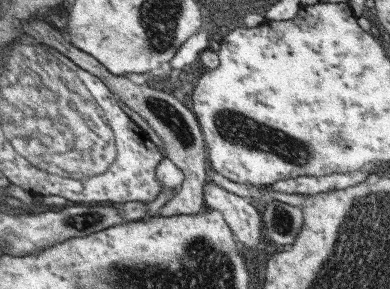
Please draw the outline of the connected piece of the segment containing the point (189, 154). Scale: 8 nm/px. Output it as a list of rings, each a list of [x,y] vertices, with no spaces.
[[[37,16],[31,18],[27,23],[28,29],[33,29],[43,44],[50,45],[59,53],[64,53],[65,57],[69,57],[71,64],[75,68],[84,69],[91,73],[94,77],[101,79],[103,85],[107,85],[107,89],[117,99],[120,100],[126,107],[135,111],[143,120],[153,128],[155,134],[163,143],[163,157],[170,159],[183,173],[183,181],[179,185],[177,191],[173,193],[172,197],[161,206],[157,211],[156,216],[172,217],[172,216],[189,216],[199,213],[199,209],[203,206],[202,189],[204,183],[207,181],[207,173],[205,173],[205,157],[203,152],[204,142],[202,133],[197,123],[197,119],[193,116],[190,109],[186,109],[182,103],[177,101],[175,97],[171,97],[169,93],[163,91],[155,91],[155,89],[147,89],[143,85],[135,85],[128,81],[123,76],[115,76],[109,74],[107,69],[103,67],[91,55],[73,47],[71,43],[63,40],[59,35],[58,30],[53,27],[43,16],[43,22],[37,21]]]

